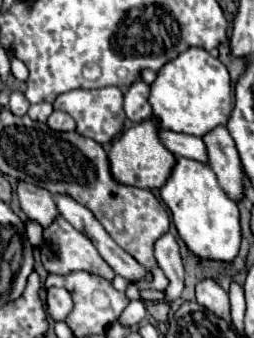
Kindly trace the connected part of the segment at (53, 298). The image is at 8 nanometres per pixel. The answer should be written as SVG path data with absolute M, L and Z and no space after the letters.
M59 287L47 289L47 311L53 317L53 321L65 321L71 309L73 309L73 299L67 289L59 289Z

